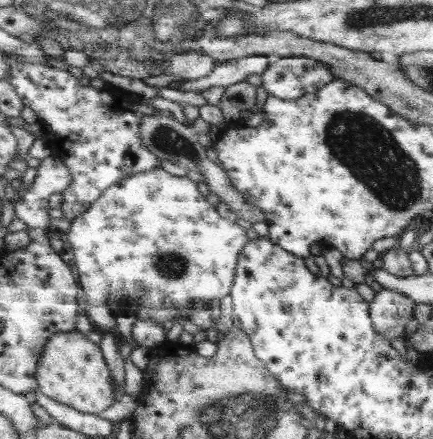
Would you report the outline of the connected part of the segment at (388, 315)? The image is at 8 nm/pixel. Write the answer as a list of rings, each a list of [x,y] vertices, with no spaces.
[[[382,287],[370,303],[375,330],[389,341],[394,337],[402,337],[406,324],[413,319],[416,304],[414,299],[404,293]]]

